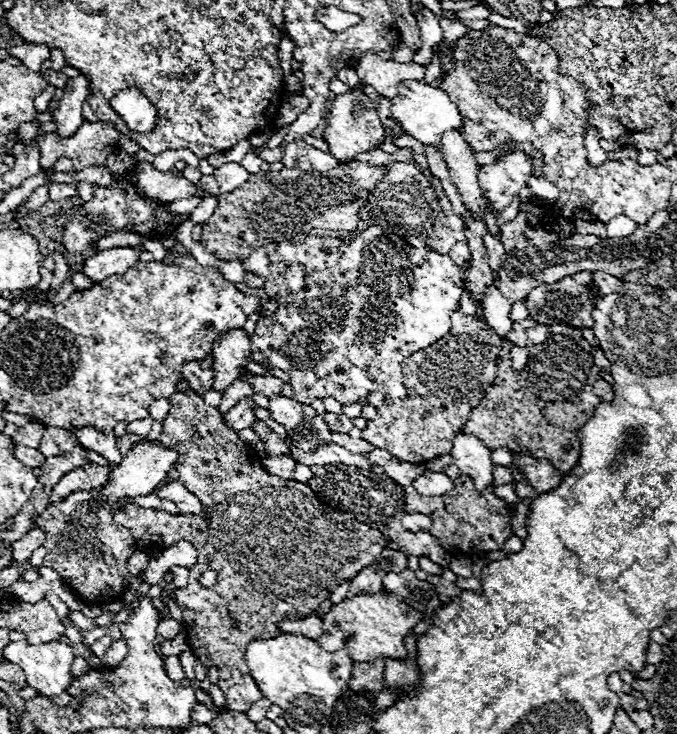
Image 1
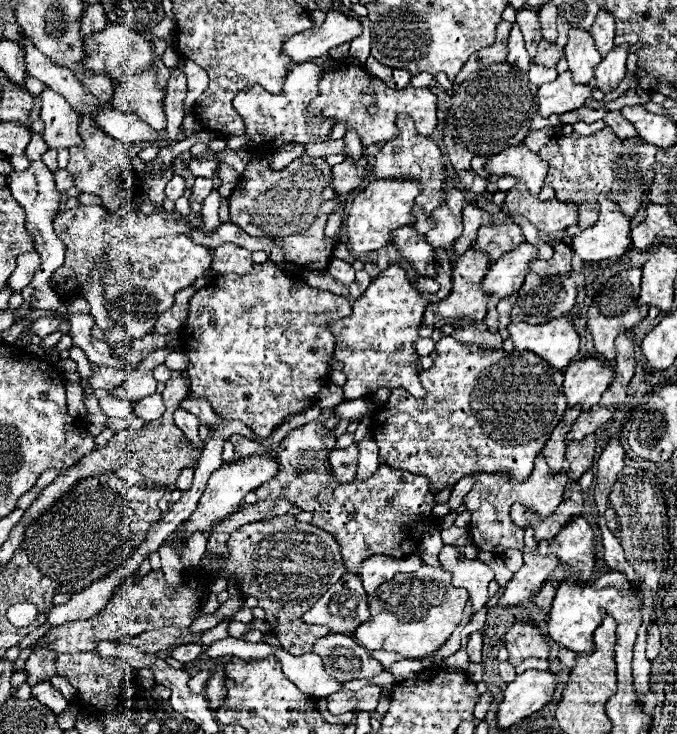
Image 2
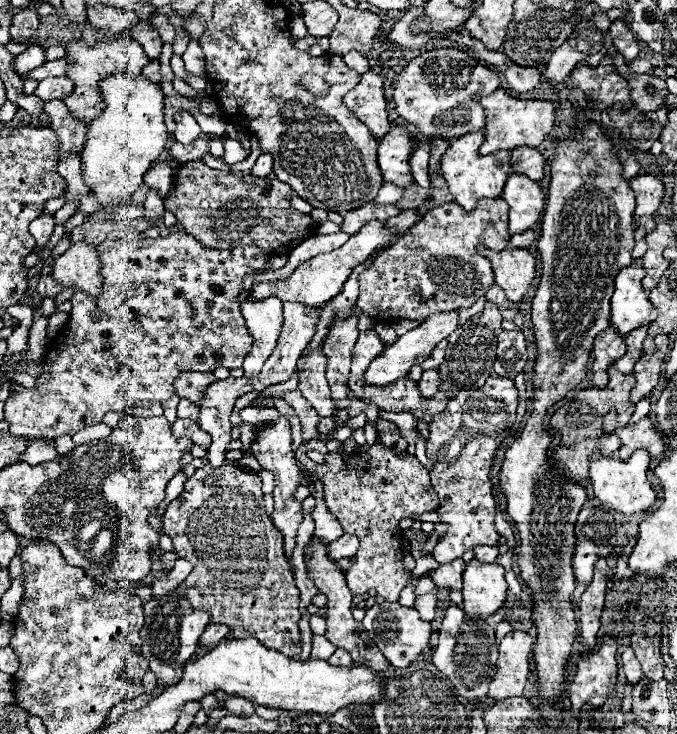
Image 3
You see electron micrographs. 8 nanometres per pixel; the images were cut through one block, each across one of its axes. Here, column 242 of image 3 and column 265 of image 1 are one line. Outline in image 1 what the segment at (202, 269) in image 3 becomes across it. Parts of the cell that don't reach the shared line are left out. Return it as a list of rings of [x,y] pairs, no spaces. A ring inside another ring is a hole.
[[[378,226],[366,228],[350,242],[344,238],[298,234],[286,242],[254,250],[242,264],[246,270],[266,278],[264,292],[268,296],[276,294],[280,304],[274,322],[260,316],[252,334],[250,356],[254,362],[268,362],[290,374],[292,398],[302,400],[302,404],[310,404],[314,398],[334,398],[342,404],[354,404],[372,390],[392,398],[408,398],[402,384],[402,360],[450,332],[450,314],[458,310],[458,300],[464,294],[464,272],[448,254],[440,254],[430,246],[414,248]]]

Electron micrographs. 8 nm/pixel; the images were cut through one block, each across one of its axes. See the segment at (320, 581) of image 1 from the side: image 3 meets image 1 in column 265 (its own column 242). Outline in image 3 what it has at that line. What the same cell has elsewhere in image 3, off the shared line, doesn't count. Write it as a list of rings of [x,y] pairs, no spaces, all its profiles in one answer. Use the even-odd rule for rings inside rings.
[[[210,464],[198,468],[184,484],[184,492],[172,500],[164,512],[164,532],[172,538],[174,552],[178,558],[192,562],[190,576],[174,588],[178,596],[184,596],[192,608],[206,610],[210,622],[228,624],[228,638],[258,638],[266,648],[274,648],[284,656],[296,656],[302,650],[298,622],[300,612],[300,592],[292,578],[292,568],[284,556],[284,536],[274,526],[272,518],[264,512],[262,504],[262,480],[258,474],[246,472],[232,464],[222,464],[214,468]],[[216,474],[218,484],[206,488],[202,480]]]

